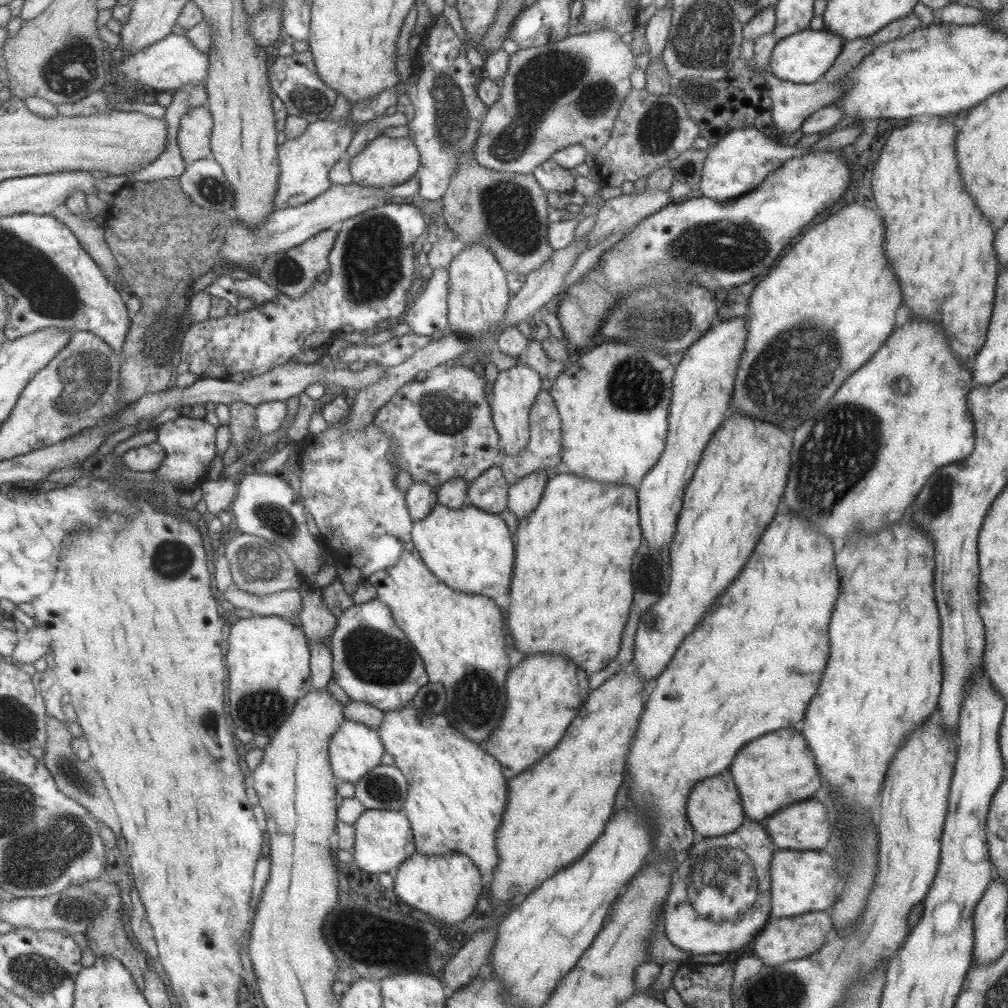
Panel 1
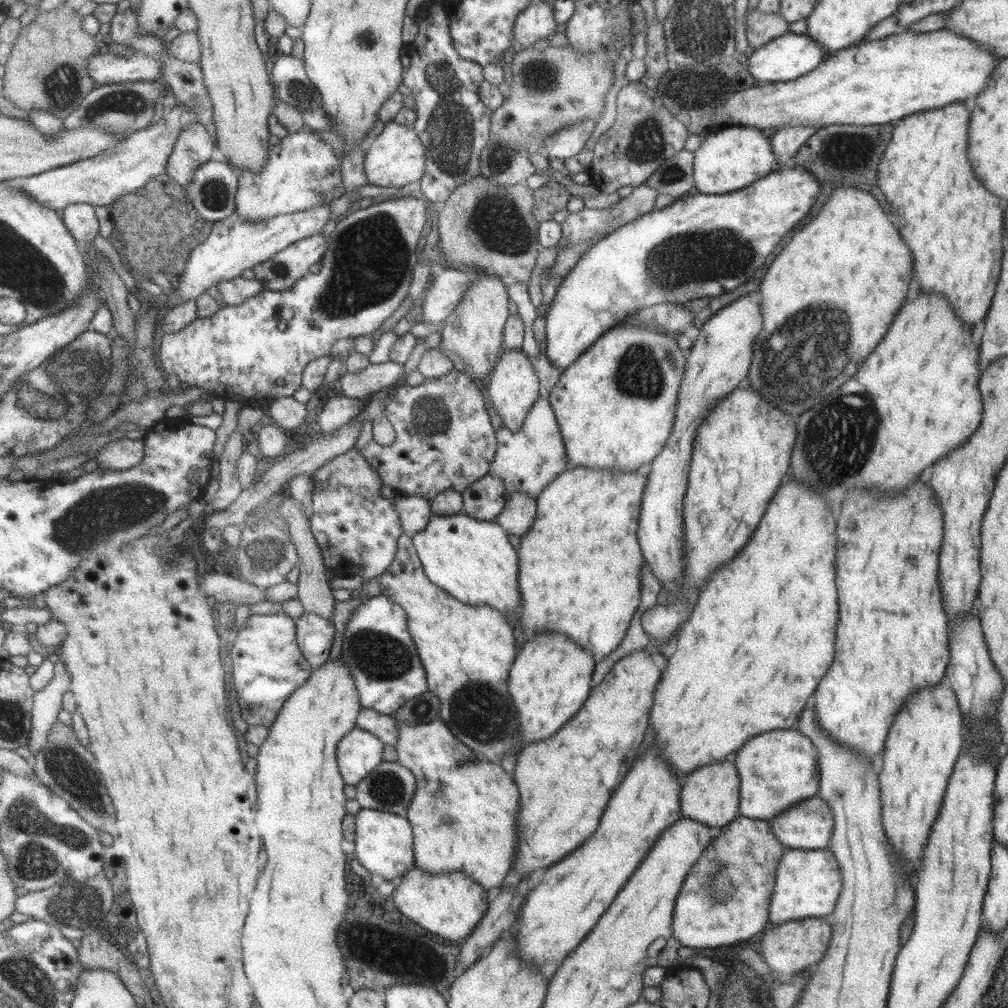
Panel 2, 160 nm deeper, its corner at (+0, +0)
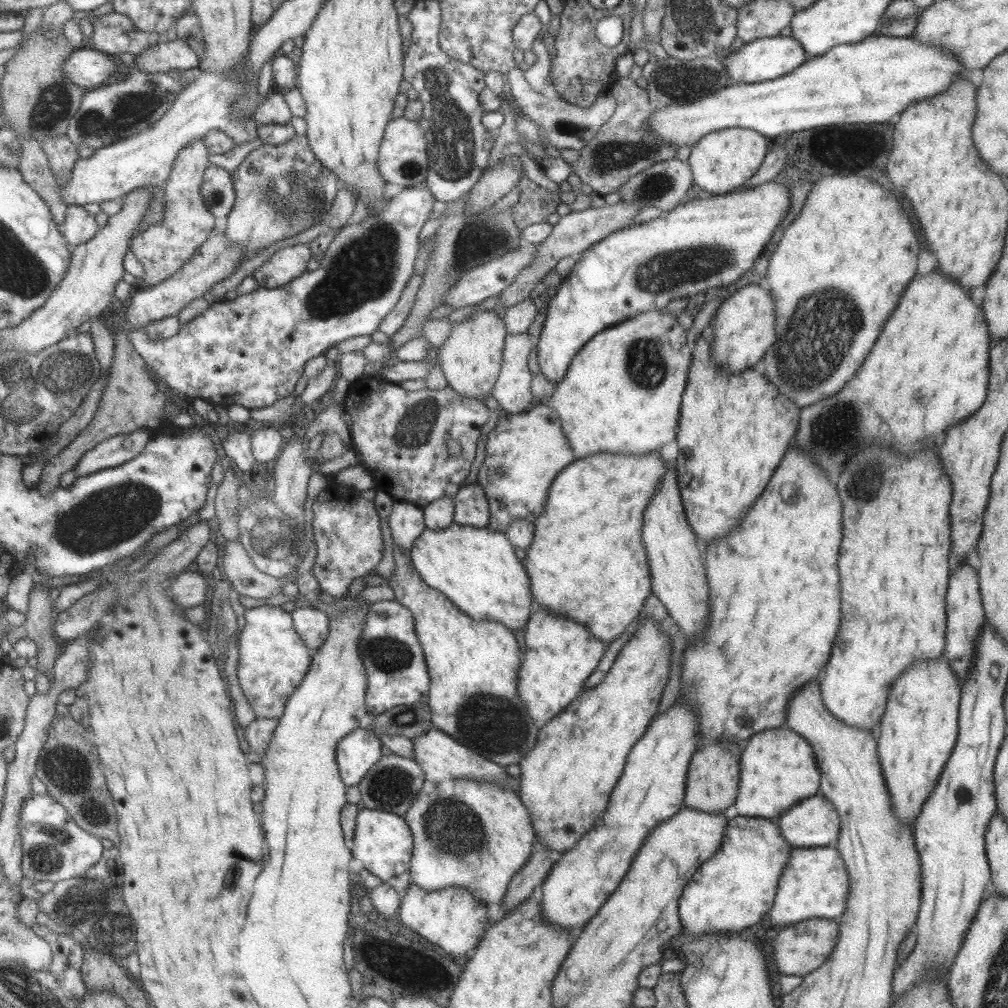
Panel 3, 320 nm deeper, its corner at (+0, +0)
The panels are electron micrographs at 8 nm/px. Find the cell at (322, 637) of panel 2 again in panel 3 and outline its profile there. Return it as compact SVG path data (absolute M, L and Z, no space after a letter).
M307 604L306 607L295 607L290 612L290 616L297 636L303 640L309 652L313 654L329 632L329 629L327 629L329 616Z

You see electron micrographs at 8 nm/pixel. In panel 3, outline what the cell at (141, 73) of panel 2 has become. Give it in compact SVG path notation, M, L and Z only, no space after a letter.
M86 44L71 53L64 68L69 81L73 81L81 89L89 90L109 81L115 72L119 72L119 64L116 57L99 52Z

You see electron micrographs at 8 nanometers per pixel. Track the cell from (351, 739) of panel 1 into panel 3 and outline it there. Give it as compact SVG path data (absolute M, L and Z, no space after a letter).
M360 727L337 743L335 760L345 786L358 786L365 773L382 757L381 745L373 731Z

